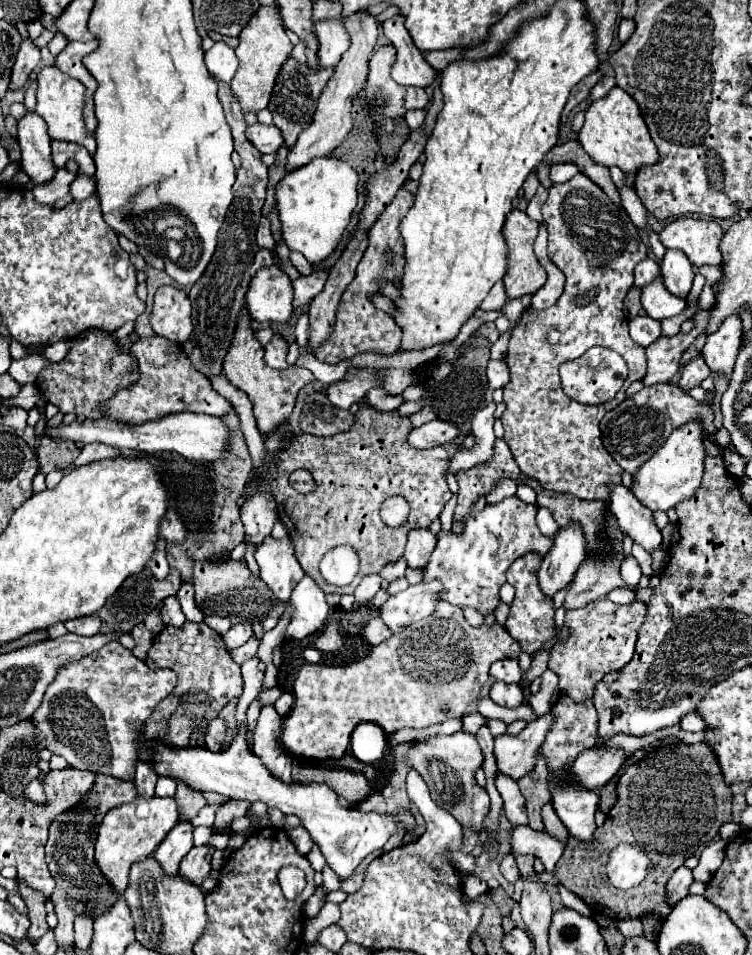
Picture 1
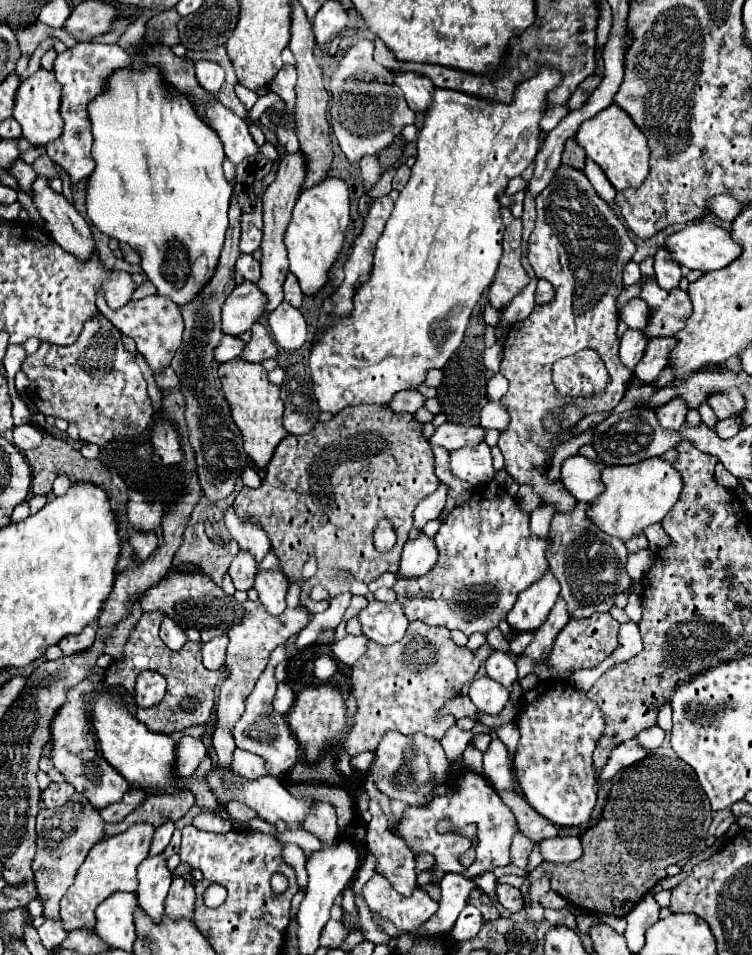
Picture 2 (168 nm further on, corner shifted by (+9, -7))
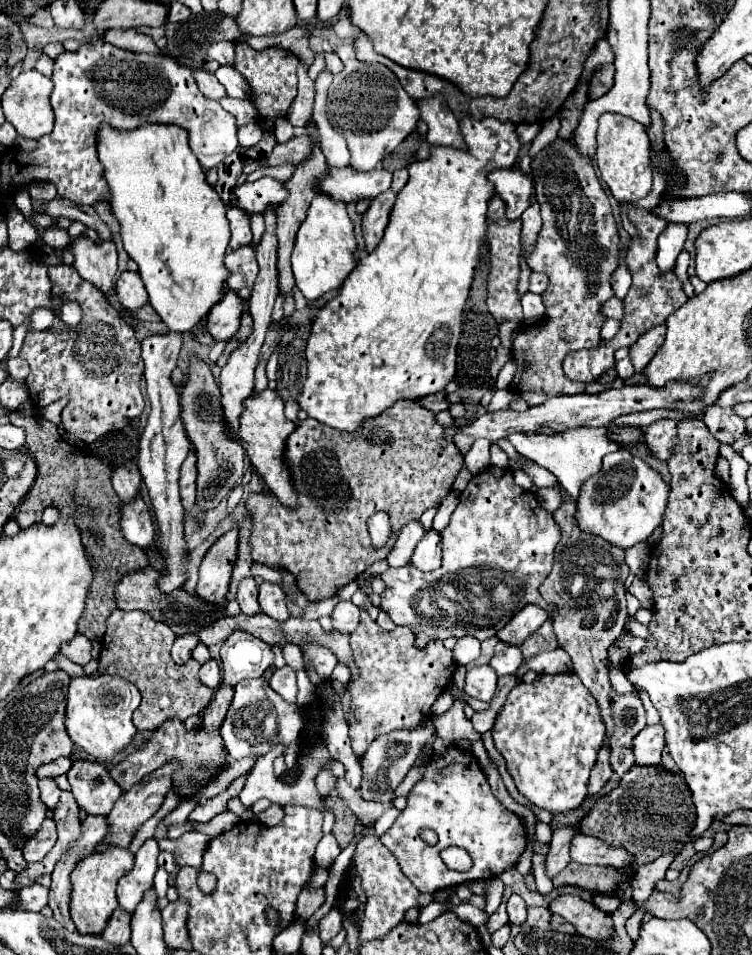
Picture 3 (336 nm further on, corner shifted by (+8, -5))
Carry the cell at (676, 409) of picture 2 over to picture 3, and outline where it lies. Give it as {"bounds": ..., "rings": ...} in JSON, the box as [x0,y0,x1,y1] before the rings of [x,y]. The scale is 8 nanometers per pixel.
{"bounds":[646,419,678,461],"rings":[[[658,419],[646,427],[648,449],[664,461],[670,457],[676,441],[678,441],[678,423],[674,419]]]}

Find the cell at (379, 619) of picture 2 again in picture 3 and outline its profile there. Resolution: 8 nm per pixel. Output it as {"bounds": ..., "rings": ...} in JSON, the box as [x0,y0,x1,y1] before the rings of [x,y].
{"bounds":[334,601,360,633],"rings":[[[340,601],[334,609],[334,629],[340,633],[354,633],[360,621],[360,607],[352,601]]]}

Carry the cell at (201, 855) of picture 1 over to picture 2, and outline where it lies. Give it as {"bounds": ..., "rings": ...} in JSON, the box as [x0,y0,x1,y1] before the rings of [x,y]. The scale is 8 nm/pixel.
{"bounds":[165,877,195,921],"rings":[[[175,877],[165,899],[165,915],[169,919],[193,921],[193,903],[195,903],[193,883],[187,883],[183,877]]]}

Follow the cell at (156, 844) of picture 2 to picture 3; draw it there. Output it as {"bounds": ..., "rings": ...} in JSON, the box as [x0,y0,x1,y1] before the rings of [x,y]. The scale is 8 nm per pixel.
{"bounds":[118,839,158,913],"rings":[[[148,839],[138,851],[136,851],[136,863],[130,873],[126,873],[118,881],[118,907],[126,913],[134,913],[138,901],[142,899],[142,893],[146,891],[146,885],[152,885],[154,873],[156,873],[156,857],[158,857],[158,841]]]}

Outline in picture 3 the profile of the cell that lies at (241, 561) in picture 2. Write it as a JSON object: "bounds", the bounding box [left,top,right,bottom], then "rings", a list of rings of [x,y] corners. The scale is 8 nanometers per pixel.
{"bounds":[236,577,260,615],"rings":[[[244,577],[244,579],[238,583],[236,599],[238,599],[240,607],[242,607],[242,613],[246,613],[246,615],[256,615],[256,613],[260,613],[258,587],[256,587],[256,583],[254,583],[252,577]]]}

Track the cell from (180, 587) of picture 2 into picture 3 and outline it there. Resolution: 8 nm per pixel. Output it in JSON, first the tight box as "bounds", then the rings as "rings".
{"bounds":[116,567,226,635],"rings":[[[146,567],[138,573],[130,573],[124,575],[122,581],[116,587],[116,601],[118,601],[118,609],[124,611],[134,611],[134,609],[142,609],[148,611],[156,621],[166,623],[176,635],[184,635],[184,633],[198,633],[202,627],[208,627],[210,623],[226,617],[226,605],[218,605],[214,609],[214,605],[208,605],[202,601],[202,597],[198,597],[196,593],[188,593],[186,589],[174,589],[170,595],[162,593],[158,587],[160,581],[160,571]]]}

